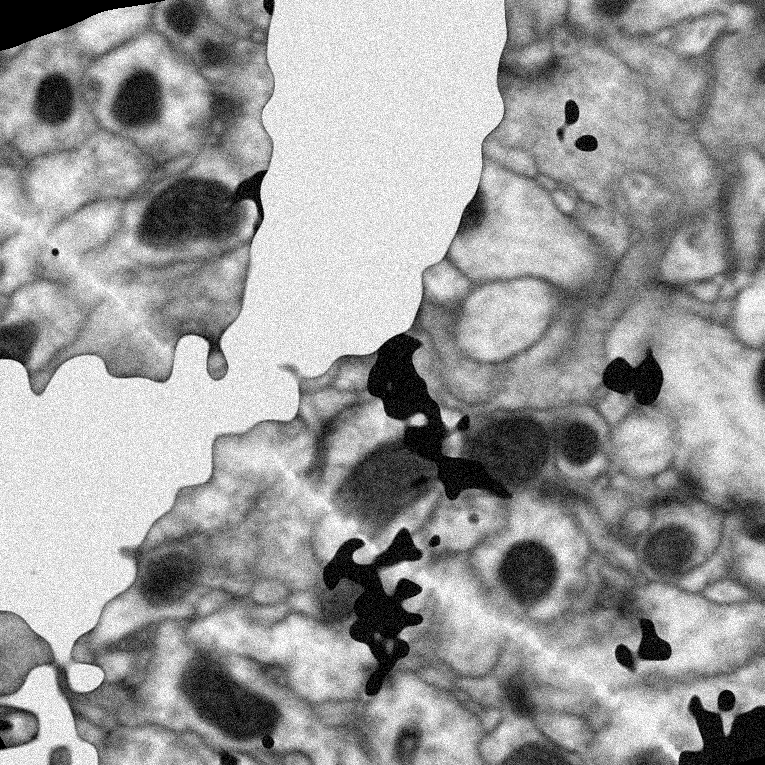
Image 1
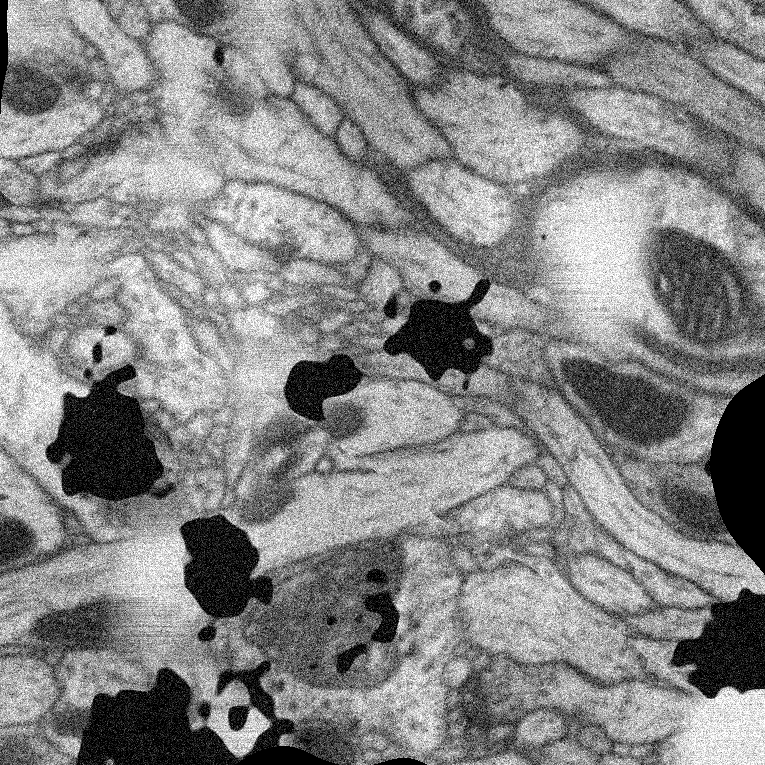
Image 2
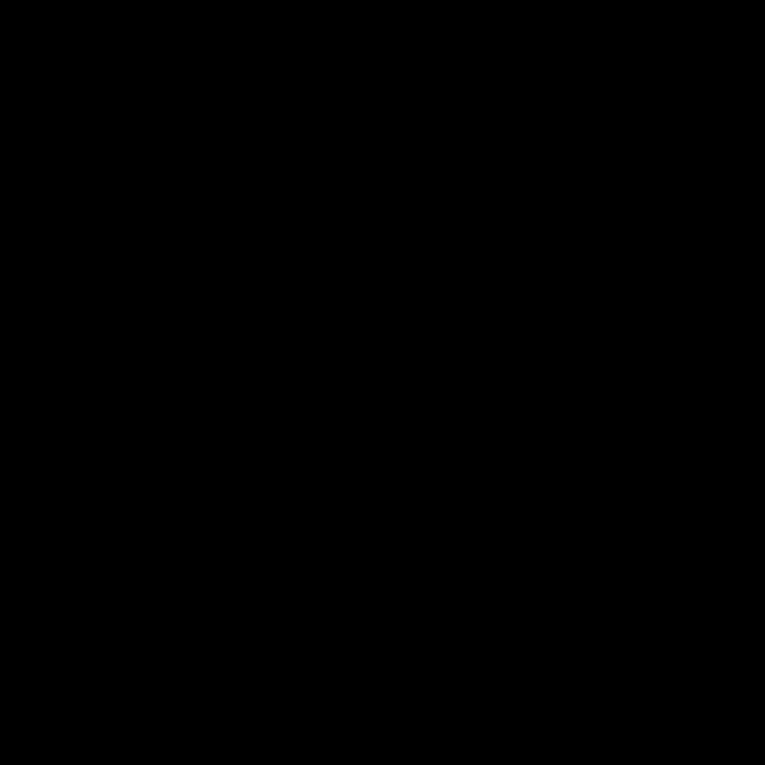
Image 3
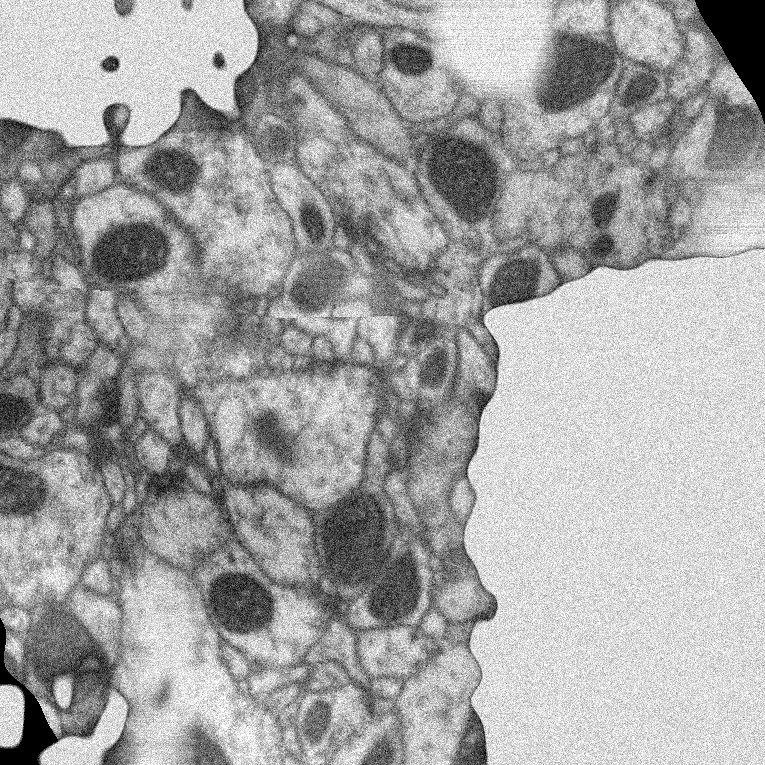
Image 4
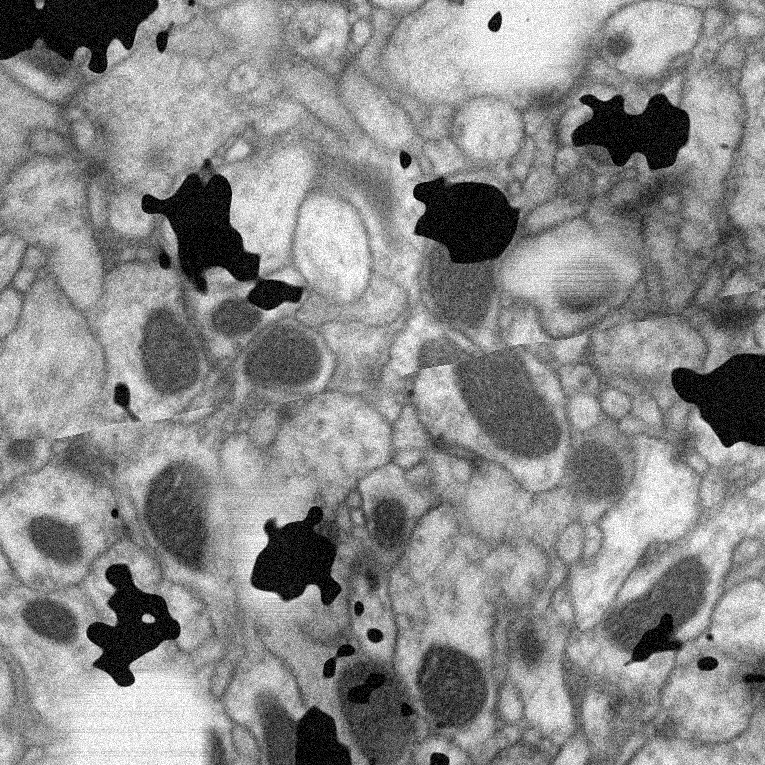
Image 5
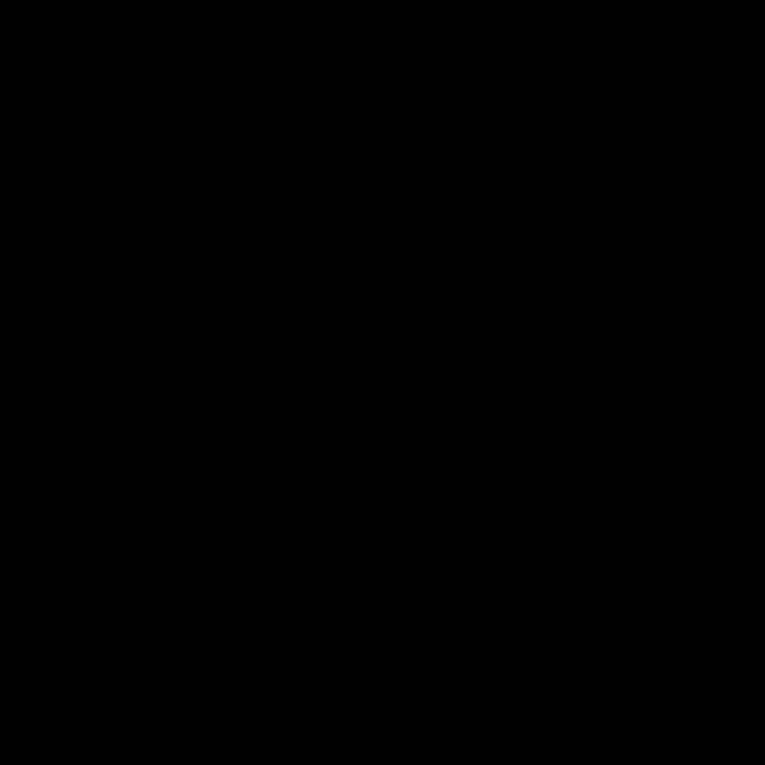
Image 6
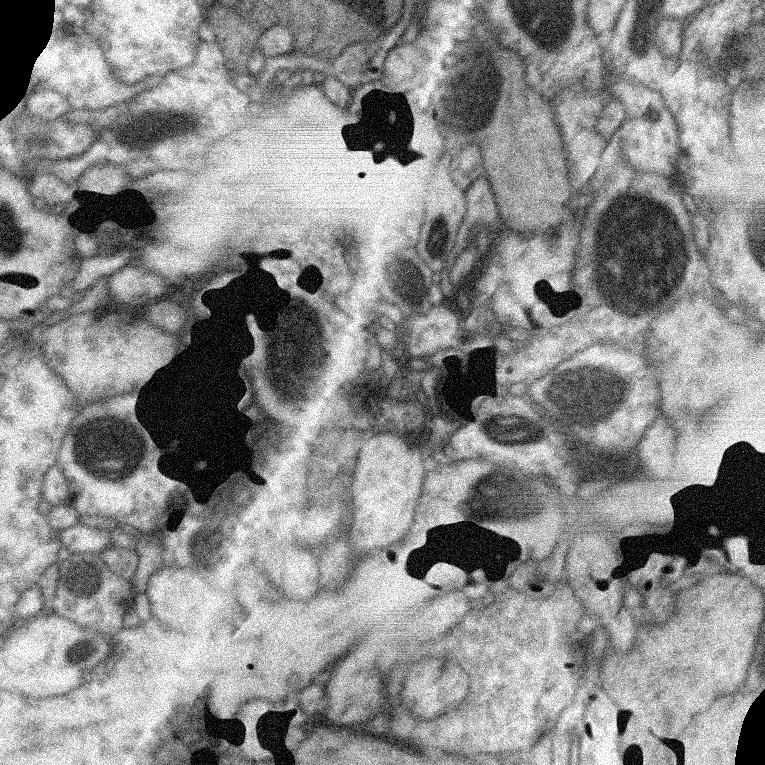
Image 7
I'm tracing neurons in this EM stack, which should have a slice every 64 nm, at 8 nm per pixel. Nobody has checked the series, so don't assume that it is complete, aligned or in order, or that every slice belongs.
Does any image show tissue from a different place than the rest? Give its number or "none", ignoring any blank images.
2

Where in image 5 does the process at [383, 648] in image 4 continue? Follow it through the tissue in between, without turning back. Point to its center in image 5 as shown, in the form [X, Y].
[489, 130]

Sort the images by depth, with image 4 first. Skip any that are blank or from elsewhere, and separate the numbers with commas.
4, 7, 1, 5

